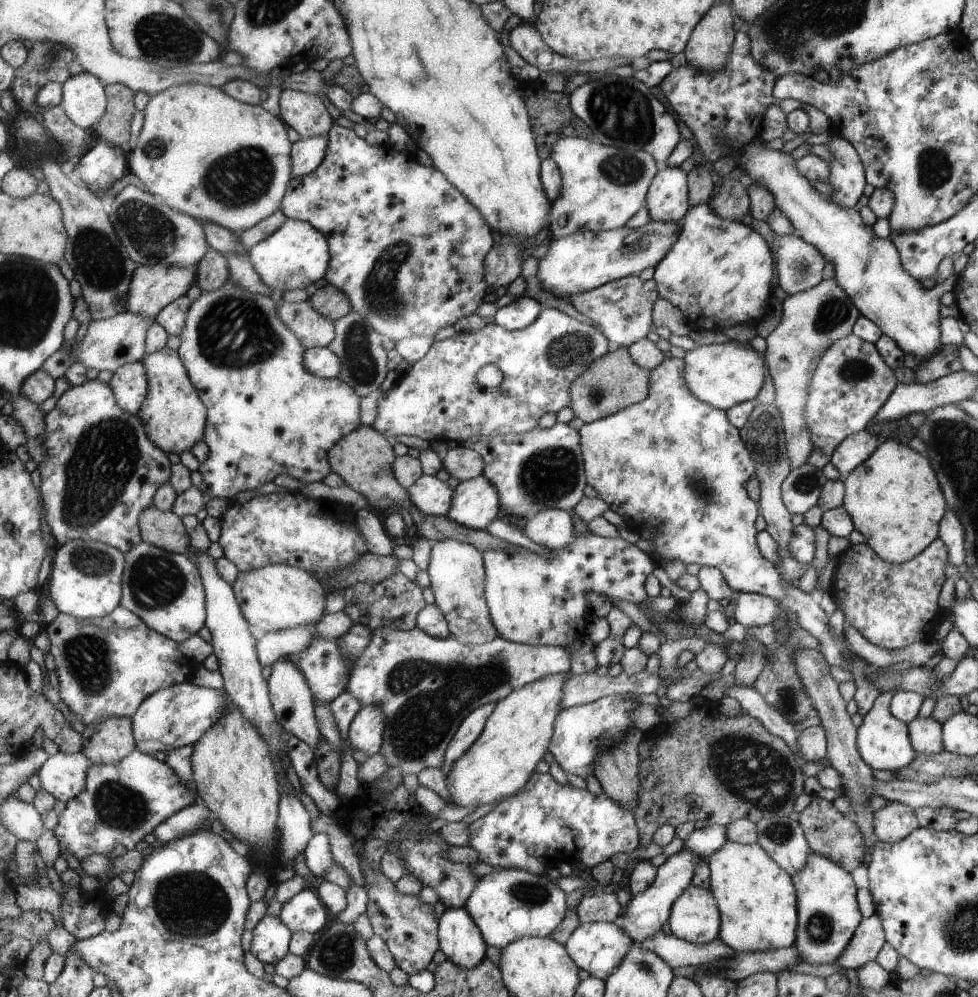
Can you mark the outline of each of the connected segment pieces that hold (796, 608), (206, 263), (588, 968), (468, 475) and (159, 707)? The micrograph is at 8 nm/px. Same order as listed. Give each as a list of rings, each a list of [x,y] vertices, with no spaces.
[[[665,358],[650,372],[650,393],[642,401],[593,422],[583,423],[578,428],[586,484],[599,494],[599,499],[609,509],[623,517],[626,526],[634,530],[643,525],[657,528],[657,534],[651,540],[654,552],[650,557],[652,560],[655,558],[653,561],[656,567],[663,570],[664,563],[680,561],[684,566],[696,564],[700,568],[717,568],[734,593],[767,596],[787,612],[795,614],[797,626],[817,640],[815,650],[823,656],[827,665],[851,672],[849,658],[855,656],[855,652],[851,651],[843,633],[837,637],[830,631],[827,616],[818,606],[818,597],[799,590],[797,585],[787,584],[783,576],[778,574],[774,563],[767,562],[765,556],[757,550],[753,522],[759,511],[745,490],[745,480],[754,477],[756,467],[749,448],[741,442],[739,429],[734,428],[725,418],[726,412],[700,402],[687,391],[683,378],[685,363],[682,359]]]
[[[209,246],[205,256],[199,260],[198,286],[202,291],[221,288],[230,278],[226,256]]]
[[[591,922],[591,924],[580,924],[571,932],[567,942],[563,944],[566,947],[567,955],[573,960],[575,966],[587,972],[591,977],[605,981],[610,977],[615,969],[618,969],[619,962],[627,955],[627,950],[633,943],[630,936],[614,923]]]
[[[456,444],[448,449],[443,459],[444,469],[449,476],[459,482],[465,482],[484,474],[486,462],[483,455],[472,447]]]
[[[190,682],[174,684],[172,687],[158,690],[152,694],[133,716],[134,735],[136,738],[137,749],[146,754],[155,754],[159,750],[167,753],[185,745],[194,745],[201,737],[218,722],[223,713],[226,713],[226,706],[229,705],[227,692],[195,686]]]

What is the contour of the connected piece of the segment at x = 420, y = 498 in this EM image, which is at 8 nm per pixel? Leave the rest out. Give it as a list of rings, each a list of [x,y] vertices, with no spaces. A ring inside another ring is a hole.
[[[424,474],[408,488],[409,498],[415,508],[426,515],[446,515],[452,507],[454,489],[435,475]]]

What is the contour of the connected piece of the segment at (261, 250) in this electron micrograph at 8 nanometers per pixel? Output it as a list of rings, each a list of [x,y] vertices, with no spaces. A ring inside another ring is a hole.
[[[288,218],[275,234],[262,240],[249,251],[252,263],[262,281],[273,289],[283,292],[294,288],[309,290],[317,280],[326,278],[330,268],[328,236],[309,221]]]

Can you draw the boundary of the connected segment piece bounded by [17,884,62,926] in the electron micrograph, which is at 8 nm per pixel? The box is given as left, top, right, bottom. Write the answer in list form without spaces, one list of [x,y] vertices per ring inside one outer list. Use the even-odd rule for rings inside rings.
[[[31,884],[19,885],[18,891],[18,904],[22,910],[47,910],[53,914],[55,925],[62,926],[61,924],[61,902],[62,896],[49,884],[45,888],[39,886],[32,886]]]

